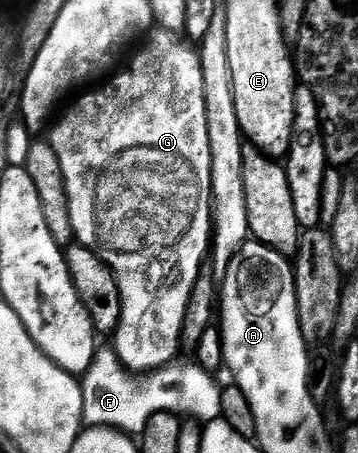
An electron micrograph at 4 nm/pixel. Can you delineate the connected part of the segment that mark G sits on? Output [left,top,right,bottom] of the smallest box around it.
[47,29,213,373]

